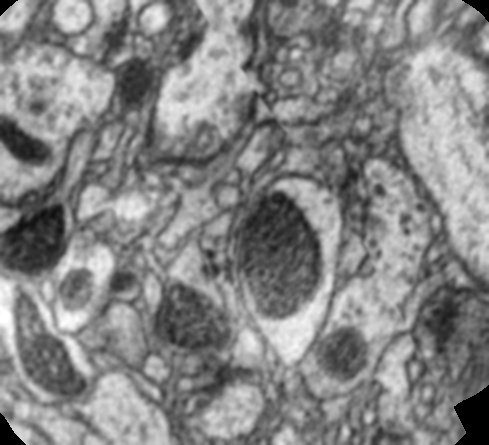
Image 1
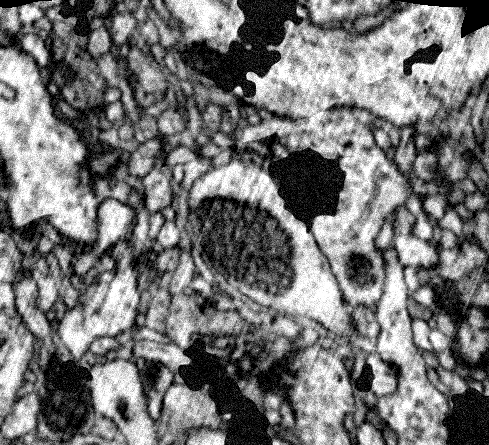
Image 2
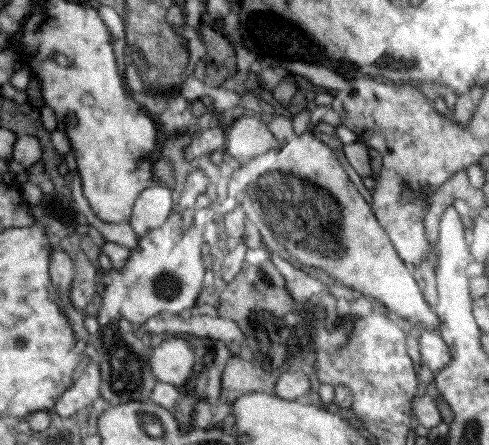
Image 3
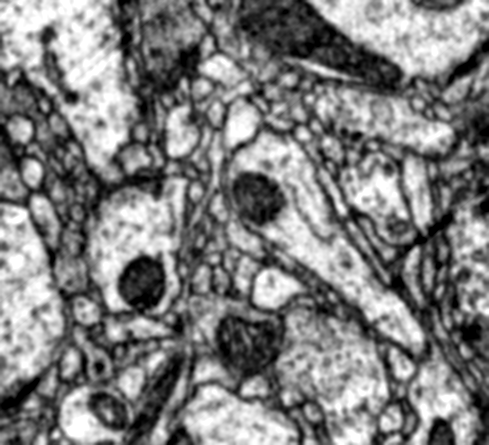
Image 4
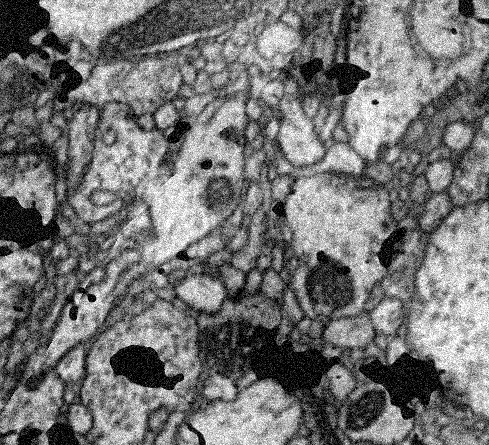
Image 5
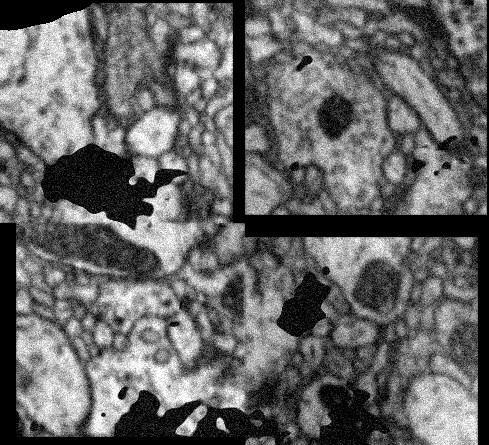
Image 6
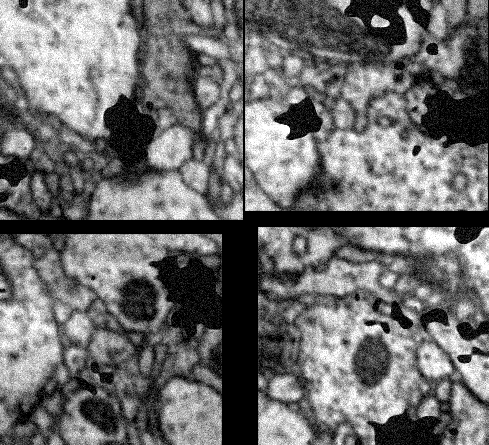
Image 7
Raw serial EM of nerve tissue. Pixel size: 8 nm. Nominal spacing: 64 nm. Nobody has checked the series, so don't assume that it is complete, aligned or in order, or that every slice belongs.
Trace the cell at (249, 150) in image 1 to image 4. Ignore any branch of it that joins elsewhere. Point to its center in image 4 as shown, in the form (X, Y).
(132, 234)

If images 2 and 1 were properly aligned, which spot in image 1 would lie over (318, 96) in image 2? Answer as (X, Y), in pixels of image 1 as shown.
(452, 187)

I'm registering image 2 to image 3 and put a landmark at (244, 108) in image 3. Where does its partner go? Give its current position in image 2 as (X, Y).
(172, 131)

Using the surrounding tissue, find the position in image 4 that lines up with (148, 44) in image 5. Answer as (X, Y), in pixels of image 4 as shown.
(349, 74)

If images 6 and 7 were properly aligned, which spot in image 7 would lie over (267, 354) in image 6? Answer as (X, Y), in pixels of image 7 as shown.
(31, 371)

